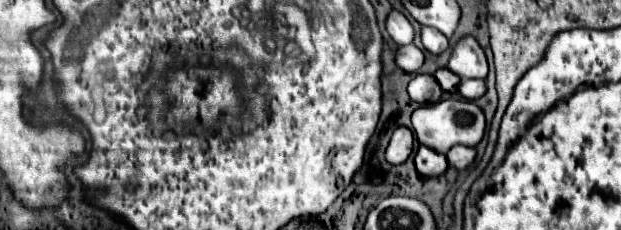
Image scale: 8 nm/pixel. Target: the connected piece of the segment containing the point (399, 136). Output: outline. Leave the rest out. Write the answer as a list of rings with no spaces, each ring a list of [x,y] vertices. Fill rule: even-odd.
[[[404,126],[396,128],[392,134],[392,140],[390,140],[390,146],[386,150],[386,162],[404,164],[412,152],[412,140],[414,138],[412,138],[412,132],[408,128],[404,128]]]

